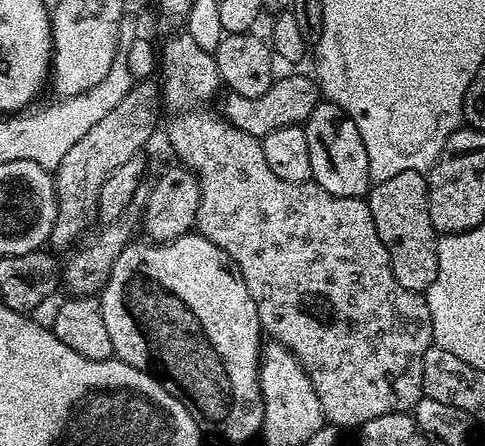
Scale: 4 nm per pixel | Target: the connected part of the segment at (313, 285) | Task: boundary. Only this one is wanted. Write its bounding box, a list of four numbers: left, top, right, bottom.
[160,31,434,429]

